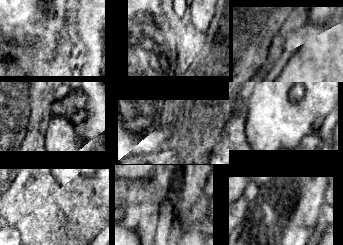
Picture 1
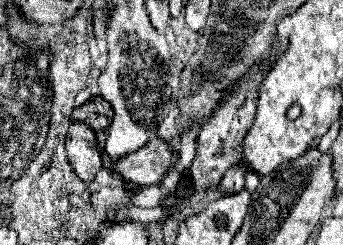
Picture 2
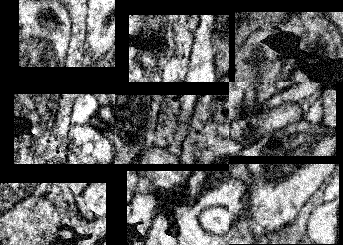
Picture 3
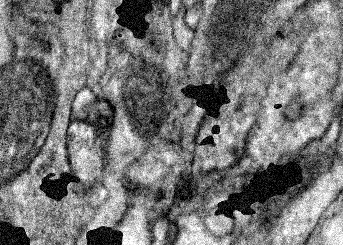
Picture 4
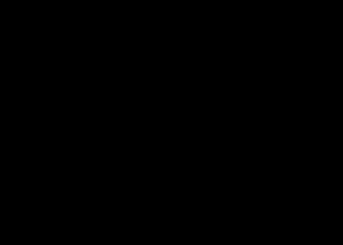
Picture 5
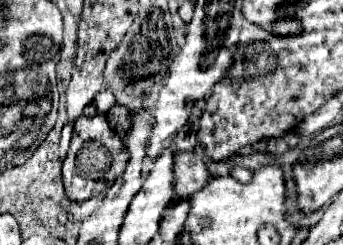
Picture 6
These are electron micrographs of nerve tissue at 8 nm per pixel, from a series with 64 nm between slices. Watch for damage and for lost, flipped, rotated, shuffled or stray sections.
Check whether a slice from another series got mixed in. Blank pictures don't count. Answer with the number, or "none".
none

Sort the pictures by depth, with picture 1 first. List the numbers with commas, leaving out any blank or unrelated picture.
1, 2, 4, 3, 6

